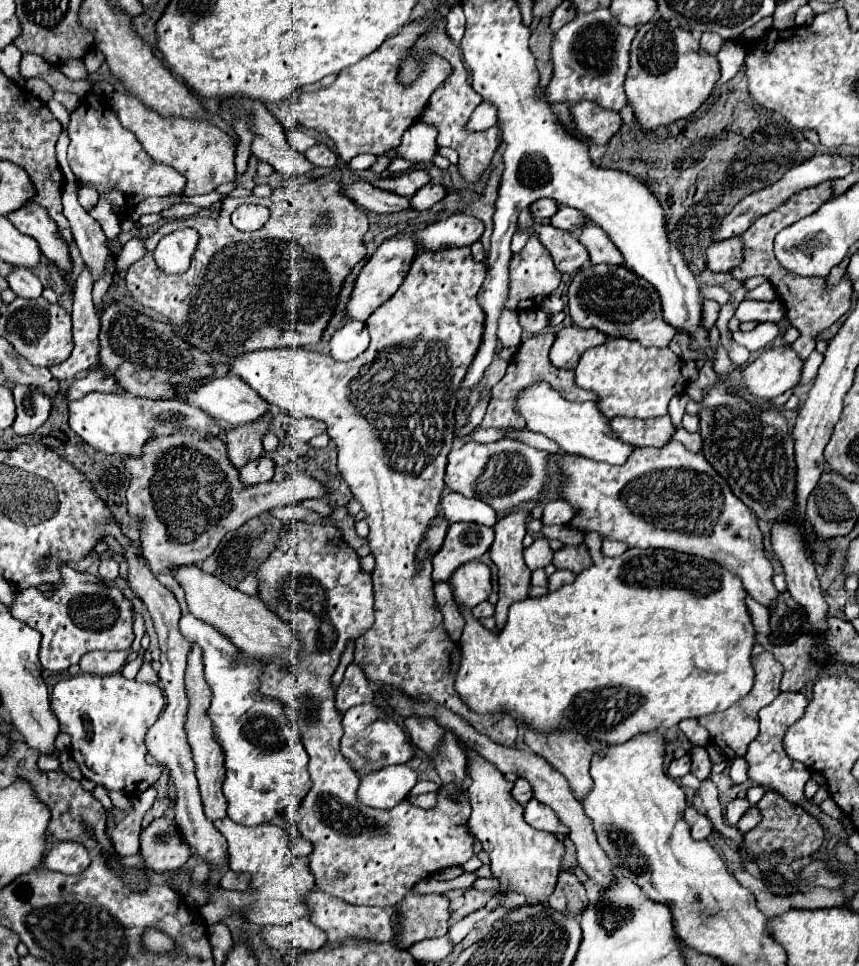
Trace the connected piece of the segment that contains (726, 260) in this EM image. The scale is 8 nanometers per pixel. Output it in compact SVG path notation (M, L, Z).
M731 237L727 241L719 241L707 247L707 269L709 271L731 271L743 261L743 245L739 237Z

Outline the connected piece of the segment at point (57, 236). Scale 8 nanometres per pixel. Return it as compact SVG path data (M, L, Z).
M37 203L23 205L21 209L13 211L7 217L21 233L31 235L39 243L41 253L51 263L55 263L63 273L71 271L69 245L63 241L59 229L57 229L57 223L49 217L49 213L41 205L37 205Z

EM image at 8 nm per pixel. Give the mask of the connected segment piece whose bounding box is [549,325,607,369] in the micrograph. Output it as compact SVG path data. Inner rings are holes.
M575 325L563 327L557 331L555 343L551 347L551 363L555 367L575 369L581 355L597 345L603 345L607 337L603 333L597 333L597 329L579 329Z

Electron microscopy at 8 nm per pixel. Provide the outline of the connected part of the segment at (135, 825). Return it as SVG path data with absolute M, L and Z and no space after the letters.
M147 789L145 793L133 797L133 807L125 815L123 821L119 821L113 831L109 833L109 839L113 843L113 849L117 855L137 855L139 853L139 833L141 833L141 821L143 815L157 797L156 789Z

